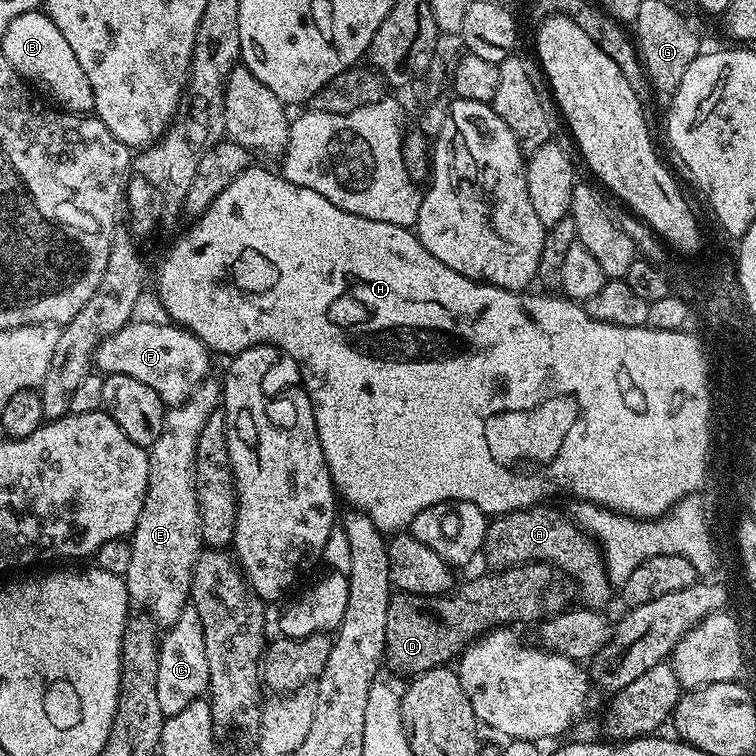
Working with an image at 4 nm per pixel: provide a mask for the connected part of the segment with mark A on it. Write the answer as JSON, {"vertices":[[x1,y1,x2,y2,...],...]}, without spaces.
{"vertices":[[552,506,520,508,516,512,505,512,495,517,488,525,482,549,483,559,488,559,487,567,503,570,533,562,550,564,575,585,579,599,581,596,584,599,581,601,587,607,603,609,603,604,614,592,614,586,608,581,608,570,604,566,604,553,600,551,600,545,587,532,576,534,581,527,575,519,567,520,558,509,548,507]]}

